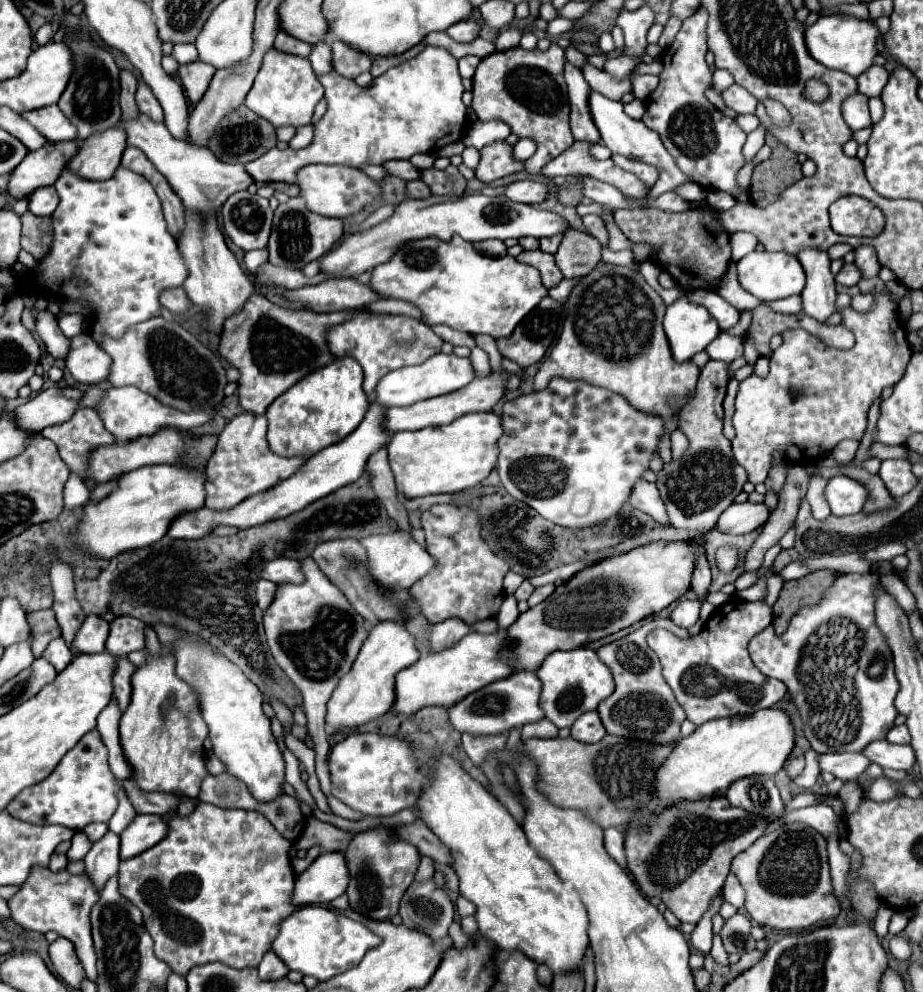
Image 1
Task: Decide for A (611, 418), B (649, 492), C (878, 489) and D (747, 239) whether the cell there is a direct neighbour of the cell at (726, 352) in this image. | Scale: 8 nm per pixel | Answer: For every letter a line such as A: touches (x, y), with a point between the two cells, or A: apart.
A: apart
B: apart
C: apart
D: apart

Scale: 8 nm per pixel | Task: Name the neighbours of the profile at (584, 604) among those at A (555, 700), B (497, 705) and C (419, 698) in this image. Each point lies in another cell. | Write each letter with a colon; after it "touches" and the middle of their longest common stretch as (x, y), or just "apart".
A: touches (558, 650)
B: touches (525, 669)
C: touches (508, 639)

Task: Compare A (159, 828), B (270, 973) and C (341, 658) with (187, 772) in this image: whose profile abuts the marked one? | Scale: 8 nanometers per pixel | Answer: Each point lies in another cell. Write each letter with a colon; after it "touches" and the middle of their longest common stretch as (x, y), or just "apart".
A: apart
B: apart
C: apart

